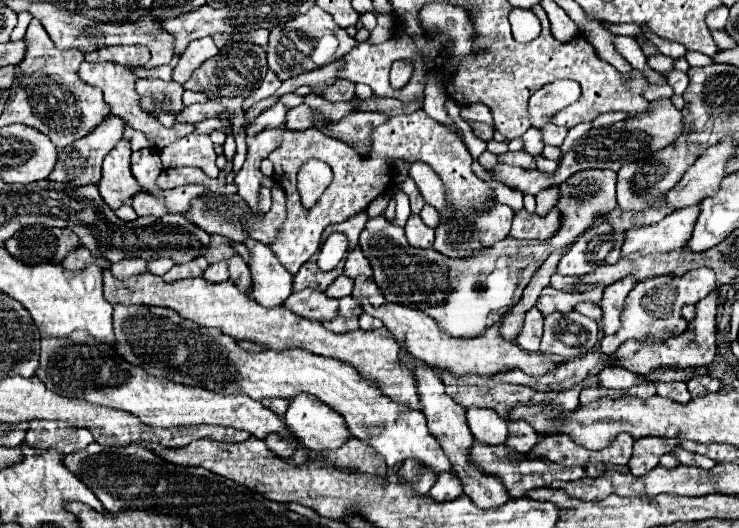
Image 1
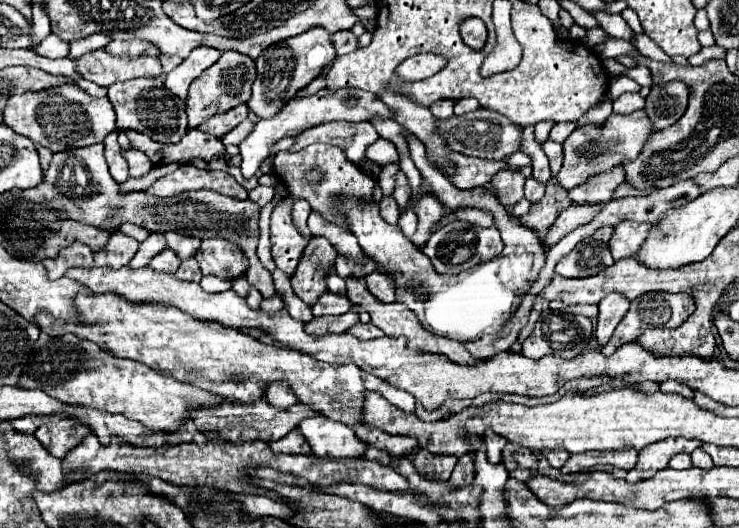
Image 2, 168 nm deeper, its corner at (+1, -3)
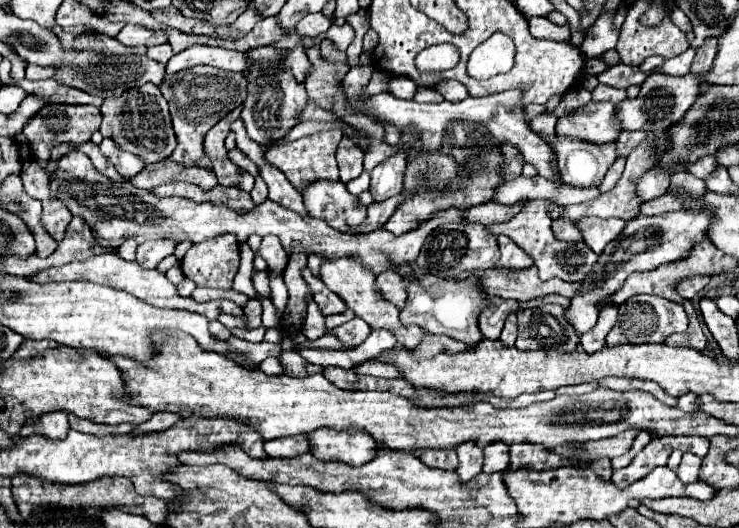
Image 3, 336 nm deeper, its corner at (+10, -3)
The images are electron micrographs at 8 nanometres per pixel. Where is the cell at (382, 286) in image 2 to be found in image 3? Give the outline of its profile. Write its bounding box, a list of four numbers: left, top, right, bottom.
[375,269,407,309]

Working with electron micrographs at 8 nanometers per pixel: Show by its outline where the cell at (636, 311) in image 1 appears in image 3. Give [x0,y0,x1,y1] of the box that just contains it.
[607,295,687,347]

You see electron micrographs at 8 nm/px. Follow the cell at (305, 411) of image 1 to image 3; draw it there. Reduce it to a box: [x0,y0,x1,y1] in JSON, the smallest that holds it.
[309,429,377,467]

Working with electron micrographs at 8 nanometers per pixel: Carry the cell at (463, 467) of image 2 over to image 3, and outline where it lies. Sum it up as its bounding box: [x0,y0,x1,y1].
[455,443,483,481]

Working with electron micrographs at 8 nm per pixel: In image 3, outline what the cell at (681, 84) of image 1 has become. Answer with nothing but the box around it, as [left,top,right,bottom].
[557,103,621,145]

